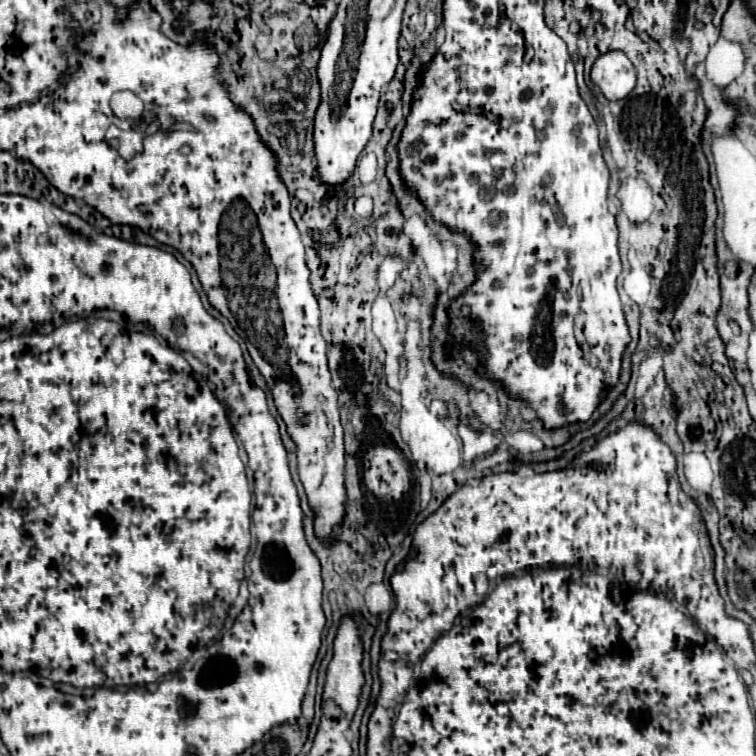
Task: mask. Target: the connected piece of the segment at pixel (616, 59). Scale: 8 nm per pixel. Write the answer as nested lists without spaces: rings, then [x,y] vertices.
[[[607,52],[597,58],[591,80],[601,88],[607,100],[623,100],[635,88],[635,68],[623,52]]]

